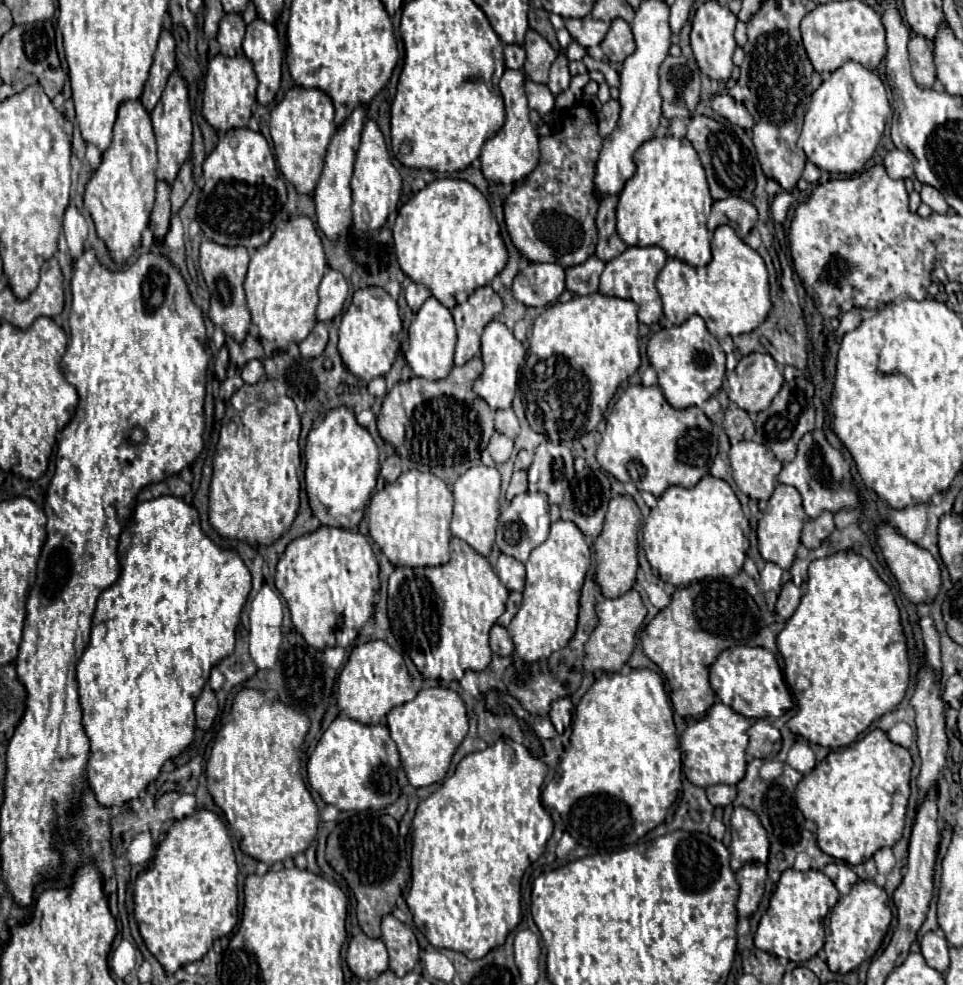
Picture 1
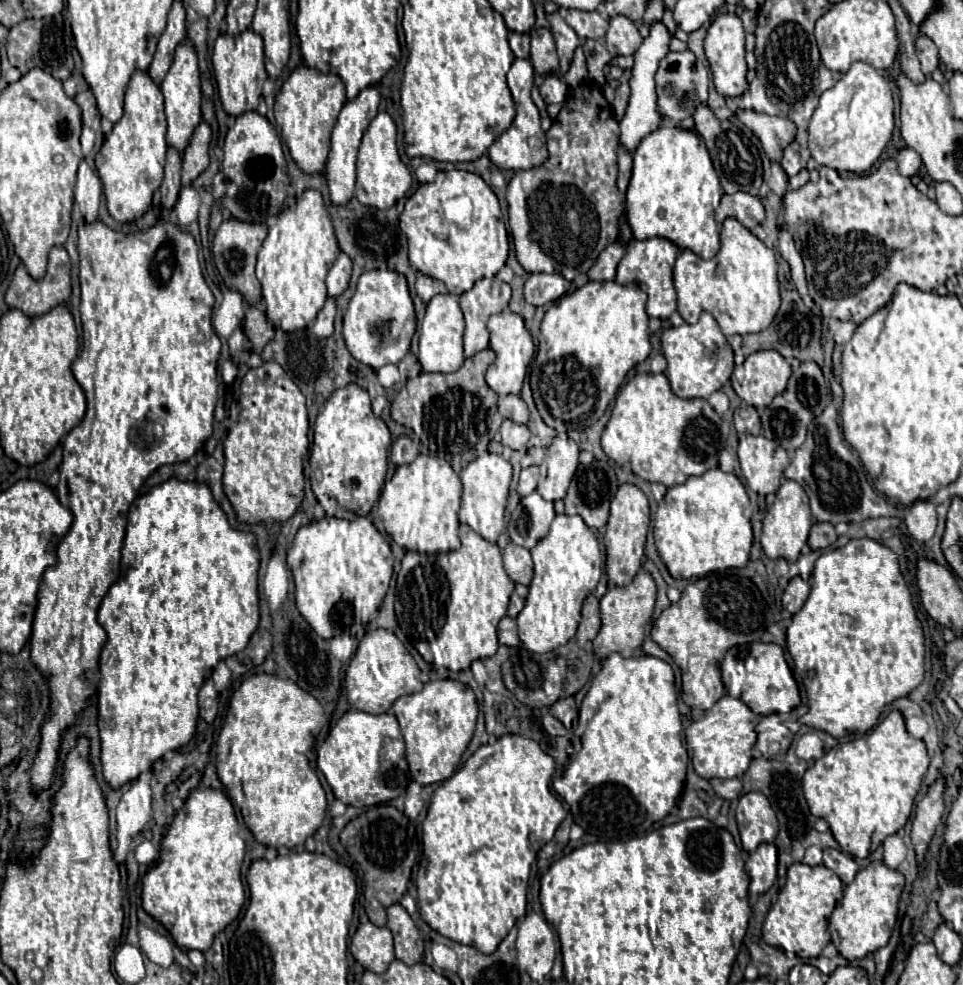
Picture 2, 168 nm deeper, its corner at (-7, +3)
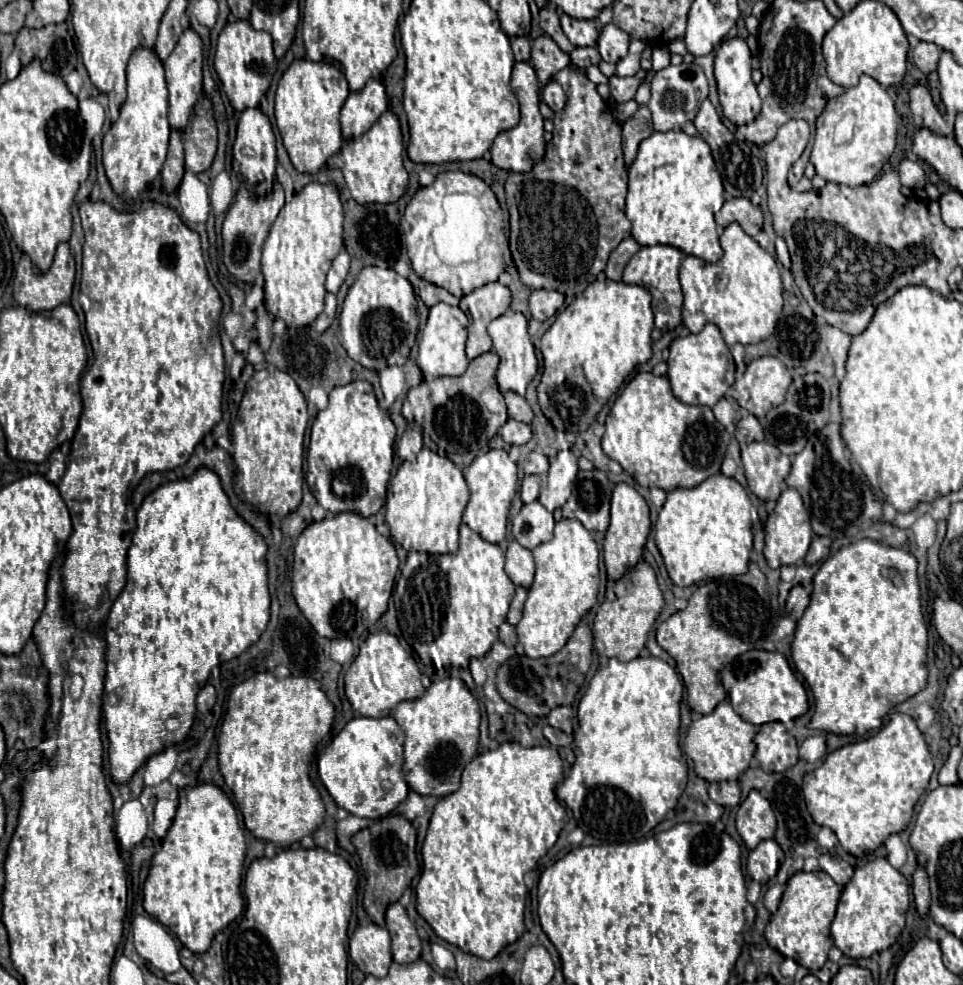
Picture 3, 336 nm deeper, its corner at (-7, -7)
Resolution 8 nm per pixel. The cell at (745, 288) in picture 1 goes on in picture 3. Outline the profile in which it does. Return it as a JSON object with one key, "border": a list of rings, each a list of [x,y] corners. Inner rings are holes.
{"border":[[[738,222],[728,224],[720,246],[724,256],[716,264],[708,264],[696,256],[686,256],[680,266],[680,284],[684,292],[682,322],[698,334],[708,322],[716,324],[728,346],[756,344],[772,336],[782,312],[782,278],[776,260],[750,238]]]}

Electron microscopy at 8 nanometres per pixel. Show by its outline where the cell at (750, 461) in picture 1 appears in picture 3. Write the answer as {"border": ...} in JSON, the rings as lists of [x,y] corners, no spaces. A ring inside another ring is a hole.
{"border":[[[752,442],[744,446],[742,462],[750,490],[762,500],[778,500],[790,472],[790,458],[774,444]]]}

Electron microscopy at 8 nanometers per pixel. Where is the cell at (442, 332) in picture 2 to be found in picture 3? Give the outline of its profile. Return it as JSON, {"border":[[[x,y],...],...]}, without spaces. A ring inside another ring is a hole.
{"border":[[[438,302],[430,308],[428,322],[424,326],[422,338],[420,338],[420,354],[416,358],[424,378],[440,378],[440,376],[462,376],[468,368],[468,358],[464,352],[466,344],[466,328],[468,318],[458,306],[448,306],[444,302]]]}

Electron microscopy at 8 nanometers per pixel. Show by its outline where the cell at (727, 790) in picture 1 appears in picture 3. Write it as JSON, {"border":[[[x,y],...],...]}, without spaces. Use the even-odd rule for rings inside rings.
{"border":[[[734,780],[724,782],[710,782],[708,784],[710,798],[720,806],[738,806],[740,804],[740,786]]]}

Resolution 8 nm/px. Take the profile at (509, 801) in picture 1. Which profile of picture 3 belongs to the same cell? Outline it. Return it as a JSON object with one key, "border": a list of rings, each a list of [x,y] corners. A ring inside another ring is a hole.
{"border":[[[506,742],[496,750],[478,754],[464,768],[460,788],[436,804],[422,844],[424,868],[416,888],[416,910],[442,940],[490,960],[506,944],[522,936],[528,892],[524,874],[554,846],[566,824],[566,810],[554,794],[560,778],[562,758],[556,748],[524,748],[518,742]]]}

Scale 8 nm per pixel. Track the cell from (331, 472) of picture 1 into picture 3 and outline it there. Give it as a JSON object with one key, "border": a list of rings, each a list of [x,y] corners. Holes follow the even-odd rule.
{"border":[[[366,380],[336,386],[328,394],[328,406],[318,412],[308,446],[308,484],[324,510],[332,514],[358,512],[364,518],[376,514],[386,502],[386,488],[394,460],[396,426],[378,406],[374,388]]]}

